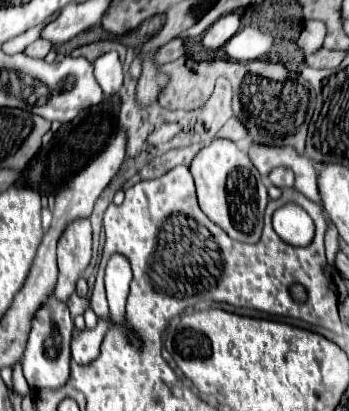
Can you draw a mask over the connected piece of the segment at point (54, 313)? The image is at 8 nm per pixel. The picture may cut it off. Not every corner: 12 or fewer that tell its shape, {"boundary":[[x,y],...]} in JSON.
{"boundary":[[68,305],[34,313],[20,359],[32,391],[66,385],[72,323]]}

